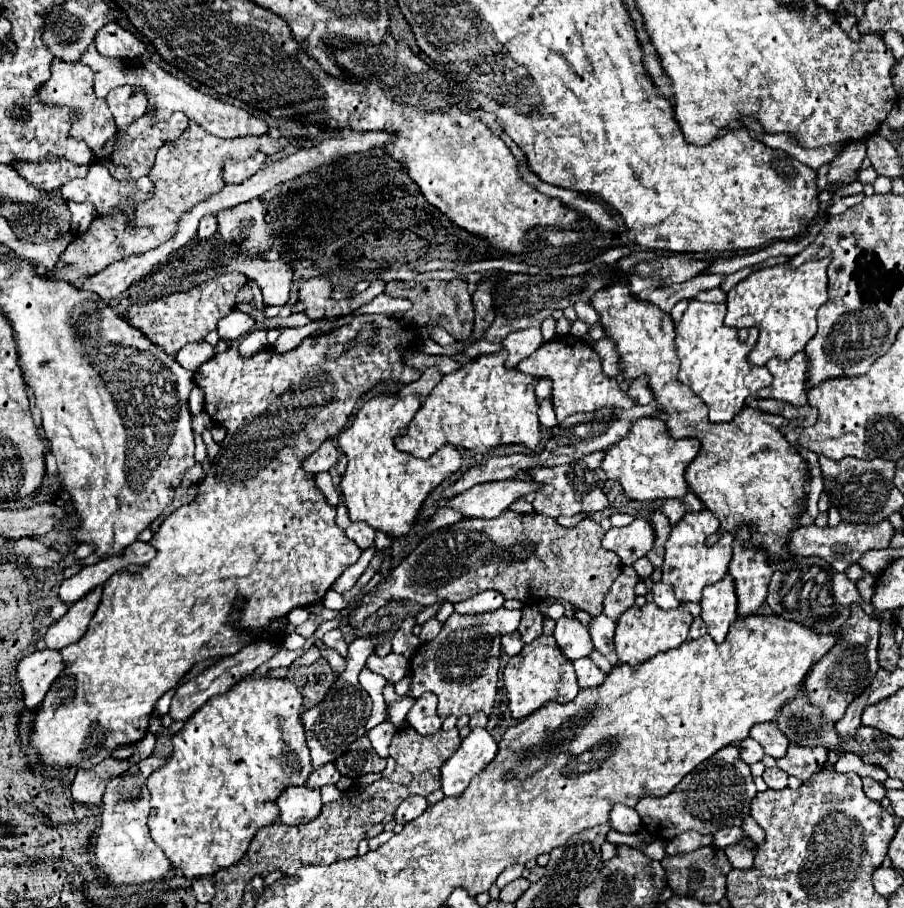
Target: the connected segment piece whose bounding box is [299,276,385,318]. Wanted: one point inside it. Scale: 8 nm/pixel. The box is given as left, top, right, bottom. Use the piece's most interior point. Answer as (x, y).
(316, 294)

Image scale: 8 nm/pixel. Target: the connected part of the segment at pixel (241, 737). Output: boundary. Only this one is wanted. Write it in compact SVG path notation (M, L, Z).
M249 674L225 694L209 698L185 720L177 740L173 740L173 752L167 764L149 776L147 788L151 792L151 838L187 878L211 876L219 868L237 862L249 848L255 832L279 818L279 810L275 808L279 792L287 786L305 784L313 772L301 722L301 704L303 696L293 680Z

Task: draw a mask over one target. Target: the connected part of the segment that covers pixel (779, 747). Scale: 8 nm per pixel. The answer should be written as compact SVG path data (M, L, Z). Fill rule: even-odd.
M761 722L761 724L755 724L749 732L749 736L763 746L765 754L773 758L781 758L789 746L789 740L777 728L779 728L777 722Z

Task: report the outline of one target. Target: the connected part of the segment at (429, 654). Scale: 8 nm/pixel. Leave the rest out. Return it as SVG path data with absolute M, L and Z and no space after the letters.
M497 608L493 612L463 616L453 612L439 632L439 636L423 644L411 658L411 696L419 698L423 692L433 692L439 698L439 716L471 716L481 710L491 714L497 694L497 672L501 654L501 636L515 632L521 620L521 610Z

